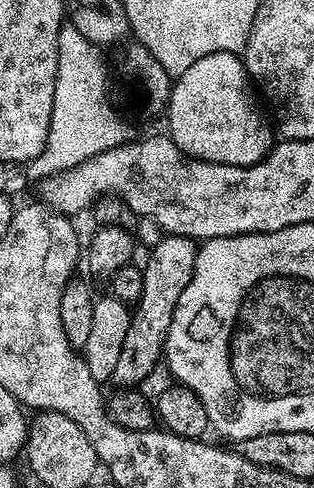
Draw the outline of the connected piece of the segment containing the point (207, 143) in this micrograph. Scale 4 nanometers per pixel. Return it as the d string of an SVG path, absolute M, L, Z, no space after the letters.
M236 53L205 54L205 58L197 58L197 62L193 62L193 66L189 66L189 70L185 70L185 74L174 77L171 85L171 98L167 101L165 109L167 124L171 127L169 138L181 151L187 156L192 156L194 160L248 168L251 164L264 160L271 153L273 147L272 125L261 104L261 109L259 109L258 103L260 104L260 101L257 99L253 81L248 76L242 59Z

